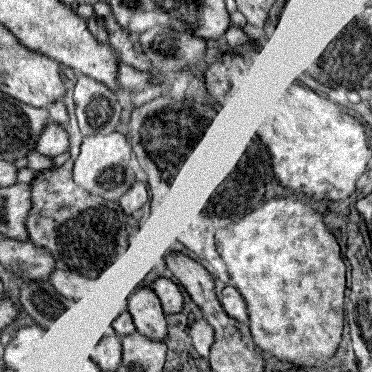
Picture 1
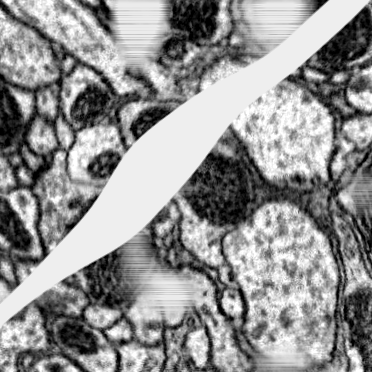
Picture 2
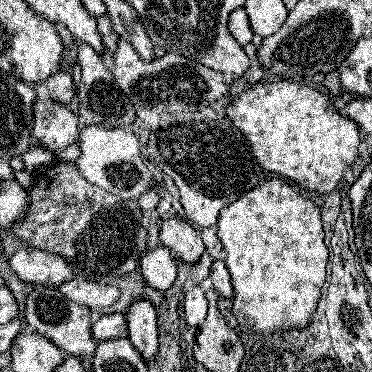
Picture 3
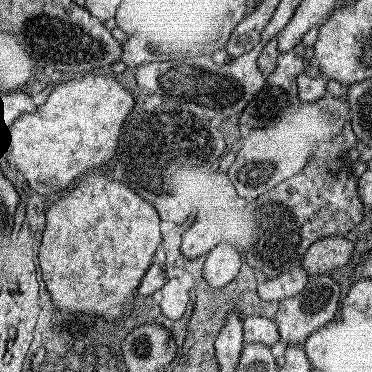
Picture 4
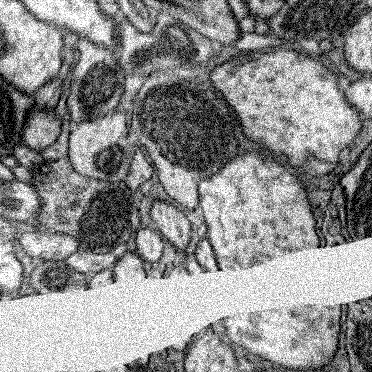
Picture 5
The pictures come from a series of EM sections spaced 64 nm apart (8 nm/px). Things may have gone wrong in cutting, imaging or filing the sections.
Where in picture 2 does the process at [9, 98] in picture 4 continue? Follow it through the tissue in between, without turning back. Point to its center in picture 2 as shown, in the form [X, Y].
[362, 131]

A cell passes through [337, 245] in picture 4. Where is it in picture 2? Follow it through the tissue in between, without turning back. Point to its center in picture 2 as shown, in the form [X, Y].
[58, 297]

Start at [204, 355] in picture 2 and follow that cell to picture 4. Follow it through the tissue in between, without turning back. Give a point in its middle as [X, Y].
[175, 300]

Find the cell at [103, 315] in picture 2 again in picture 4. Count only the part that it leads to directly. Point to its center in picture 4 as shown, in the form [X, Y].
[286, 286]

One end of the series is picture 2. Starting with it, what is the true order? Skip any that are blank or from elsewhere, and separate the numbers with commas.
2, 1, 5, 3, 4

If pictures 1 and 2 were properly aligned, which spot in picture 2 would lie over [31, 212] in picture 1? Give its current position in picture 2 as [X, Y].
[37, 218]

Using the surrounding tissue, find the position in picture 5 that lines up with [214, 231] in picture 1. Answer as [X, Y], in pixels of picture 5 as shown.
[191, 182]

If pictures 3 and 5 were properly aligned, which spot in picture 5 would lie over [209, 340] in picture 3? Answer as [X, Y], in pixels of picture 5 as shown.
[201, 354]

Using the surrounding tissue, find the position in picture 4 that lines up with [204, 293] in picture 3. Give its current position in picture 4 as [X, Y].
[170, 295]

